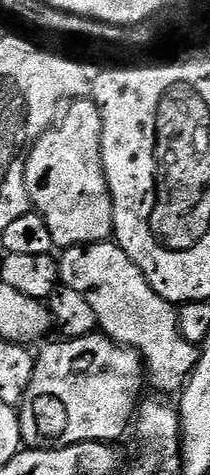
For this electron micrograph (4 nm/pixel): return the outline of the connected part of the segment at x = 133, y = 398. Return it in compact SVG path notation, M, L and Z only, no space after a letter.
M99 331L88 337L55 340L49 340L49 345L35 354L34 375L18 406L23 444L30 449L61 449L87 441L119 442L119 437L127 429L129 432L137 416L144 385L146 389L146 370L140 354L135 349L124 348Z

